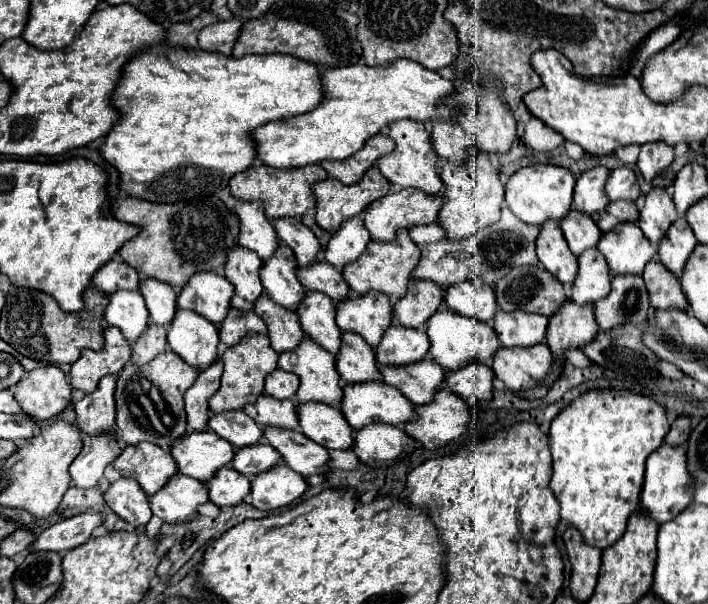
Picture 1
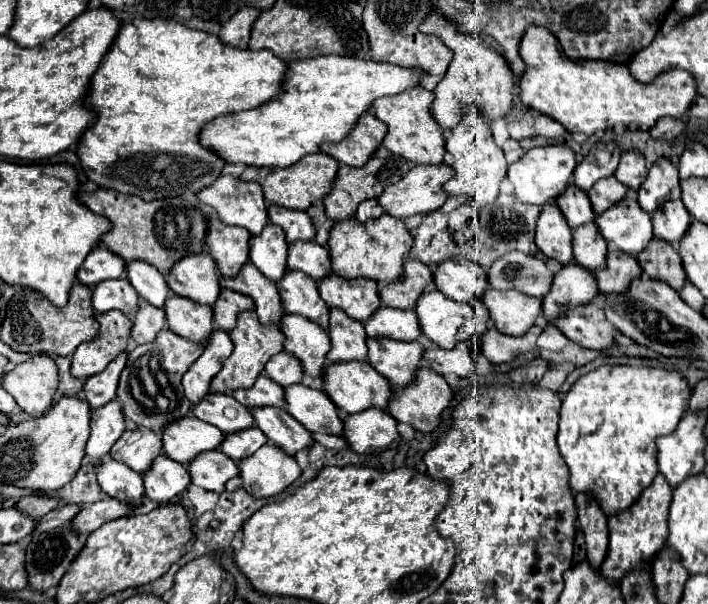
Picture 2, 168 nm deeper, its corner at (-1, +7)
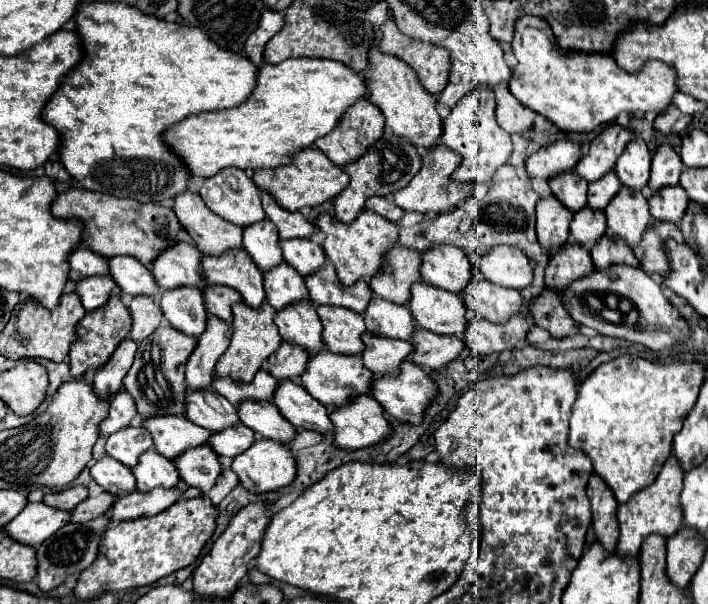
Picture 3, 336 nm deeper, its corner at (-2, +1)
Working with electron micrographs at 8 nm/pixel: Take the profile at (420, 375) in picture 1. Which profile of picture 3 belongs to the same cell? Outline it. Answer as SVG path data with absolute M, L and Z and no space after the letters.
M371 333L363 335L365 351L363 351L363 365L373 371L375 377L397 375L401 363L411 355L413 347L409 341L377 337Z

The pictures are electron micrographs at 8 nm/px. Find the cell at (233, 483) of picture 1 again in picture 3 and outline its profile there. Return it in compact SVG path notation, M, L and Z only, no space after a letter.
M199 445L195 449L185 451L181 457L175 459L175 467L179 469L181 479L189 487L197 487L203 495L213 489L223 471L219 457L209 445Z

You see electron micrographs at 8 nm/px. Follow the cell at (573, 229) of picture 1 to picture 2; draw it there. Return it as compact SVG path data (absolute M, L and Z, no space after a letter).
M570 183L564 189L564 193L560 193L560 197L556 197L556 205L562 209L564 217L568 219L568 225L572 229L594 219L594 211L588 201L588 193L578 189L574 183Z

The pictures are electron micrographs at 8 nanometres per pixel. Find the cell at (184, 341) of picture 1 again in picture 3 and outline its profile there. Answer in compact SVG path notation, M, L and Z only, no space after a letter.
M193 287L163 291L161 311L171 327L185 335L199 337L207 327L207 309L203 295Z

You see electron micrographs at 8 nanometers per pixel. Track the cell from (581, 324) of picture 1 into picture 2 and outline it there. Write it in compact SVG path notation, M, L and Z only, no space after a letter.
M576 261L564 265L552 281L548 295L542 299L542 309L548 321L574 309L580 303L588 303L596 297L598 285L594 273L582 269Z

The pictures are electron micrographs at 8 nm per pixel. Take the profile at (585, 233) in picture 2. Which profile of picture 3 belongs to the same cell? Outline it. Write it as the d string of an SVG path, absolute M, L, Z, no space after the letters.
M589 207L583 211L577 211L571 223L571 237L591 249L601 237L605 235L605 213L603 211L591 211Z

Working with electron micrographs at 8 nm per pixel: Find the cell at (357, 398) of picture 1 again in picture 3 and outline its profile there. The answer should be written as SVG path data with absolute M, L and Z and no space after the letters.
M321 351L313 355L307 363L307 371L303 373L303 387L323 405L331 407L343 407L357 395L371 395L371 383L373 373L363 367L363 361L359 355L335 355L331 351Z

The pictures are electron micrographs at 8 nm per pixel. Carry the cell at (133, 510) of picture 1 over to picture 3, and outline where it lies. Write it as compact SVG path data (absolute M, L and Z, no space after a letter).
M105 457L105 459L97 461L91 467L91 477L97 481L97 485L103 487L103 491L107 491L115 497L127 495L137 489L133 471L125 465L121 465L119 461L115 461L113 457Z

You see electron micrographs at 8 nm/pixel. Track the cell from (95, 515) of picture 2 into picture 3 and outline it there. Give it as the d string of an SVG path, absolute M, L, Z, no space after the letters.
M157 487L155 491L149 493L141 493L141 491L133 491L131 495L123 495L119 499L115 499L115 503L109 509L111 515L111 523L119 523L119 521L129 521L129 519L139 519L139 517L151 517L155 513L161 513L163 509L171 507L181 495L181 489L163 489Z

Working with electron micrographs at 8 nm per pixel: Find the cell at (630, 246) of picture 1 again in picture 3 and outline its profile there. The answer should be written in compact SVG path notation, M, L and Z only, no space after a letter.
M623 187L605 207L607 229L611 237L623 239L629 247L639 245L645 229L651 225L647 197L641 191Z

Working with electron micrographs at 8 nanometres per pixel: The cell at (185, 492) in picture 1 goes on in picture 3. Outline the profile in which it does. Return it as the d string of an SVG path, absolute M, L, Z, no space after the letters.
M147 451L145 455L141 455L137 467L133 469L133 475L137 479L137 489L141 493L149 493L155 487L173 489L181 481L175 463L159 455L157 451Z

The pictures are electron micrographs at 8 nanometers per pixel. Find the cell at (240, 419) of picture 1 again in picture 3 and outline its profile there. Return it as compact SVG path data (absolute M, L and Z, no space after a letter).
M187 391L187 397L185 397L185 403L187 403L187 419L193 421L195 425L199 427L205 427L213 433L217 431L223 431L227 427L233 427L233 425L239 425L239 415L235 411L235 407L223 399L223 407L227 411L227 415L221 415L217 413L215 409L211 409L205 399L203 399L203 393L201 391Z

